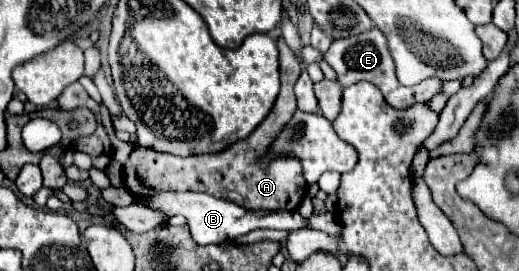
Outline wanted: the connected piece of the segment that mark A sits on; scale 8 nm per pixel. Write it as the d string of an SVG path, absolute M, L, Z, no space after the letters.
M279 39L277 45L279 45L279 61L281 61L281 91L271 113L259 123L259 127L251 135L247 135L247 139L235 141L219 153L189 155L189 157L159 153L155 149L147 149L147 147L141 147L139 143L133 143L133 153L129 161L123 165L123 177L125 177L127 189L137 197L157 195L163 191L175 191L175 193L203 191L221 199L227 199L231 191L237 191L237 203L241 207L267 209L267 211L297 209L307 187L301 161L297 157L285 155L279 159L275 157L275 161L271 161L267 167L259 165L261 155L267 155L271 151L271 141L279 137L283 127L291 121L291 117L297 111L293 85L301 75L303 67L283 39Z

